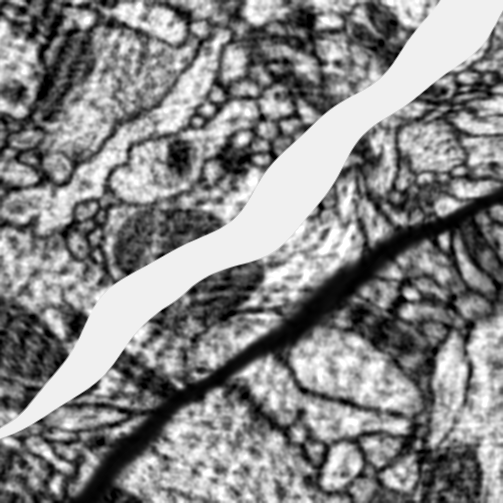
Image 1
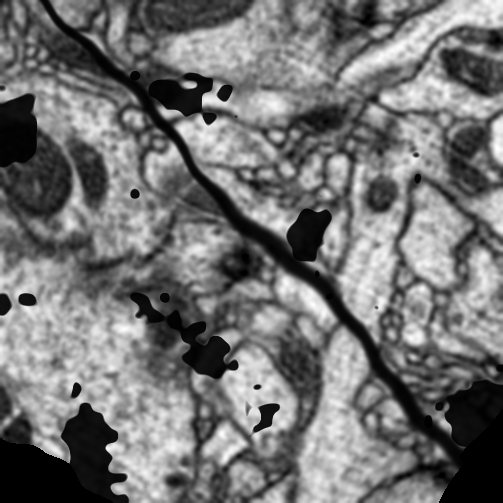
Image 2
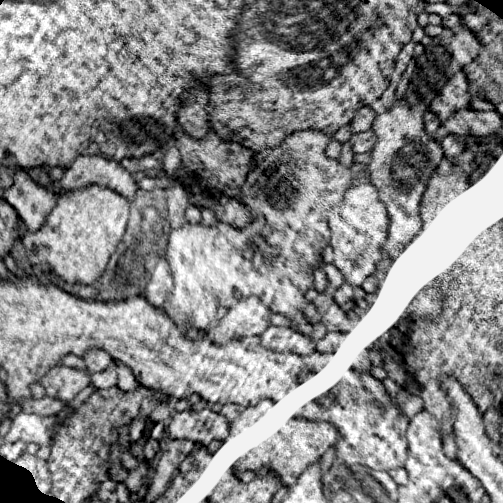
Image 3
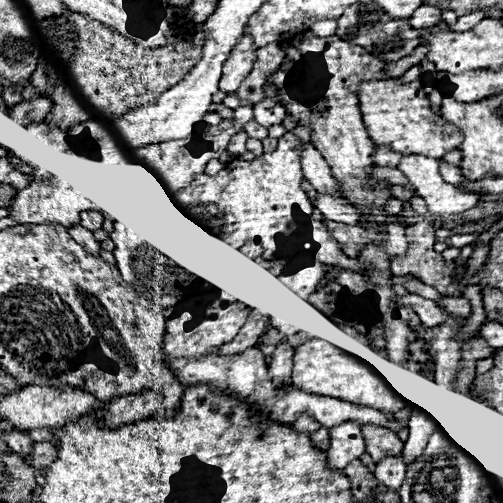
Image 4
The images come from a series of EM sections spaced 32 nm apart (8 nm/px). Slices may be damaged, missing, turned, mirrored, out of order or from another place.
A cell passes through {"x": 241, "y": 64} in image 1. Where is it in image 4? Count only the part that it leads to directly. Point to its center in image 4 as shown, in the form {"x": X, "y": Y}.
{"x": 241, "y": 64}

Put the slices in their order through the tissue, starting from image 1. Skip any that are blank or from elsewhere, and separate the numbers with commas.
1, 4, 2, 3

